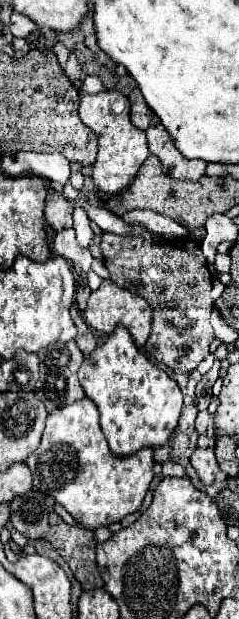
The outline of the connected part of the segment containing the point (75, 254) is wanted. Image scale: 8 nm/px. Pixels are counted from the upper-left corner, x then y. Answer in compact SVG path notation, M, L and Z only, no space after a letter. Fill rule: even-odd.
M69 228L69 230L61 230L55 234L55 240L53 240L53 248L55 248L55 254L57 256L63 256L65 260L69 260L71 264L77 264L83 272L89 272L91 270L91 262L93 262L93 256L87 248L81 248L75 240L75 230Z

